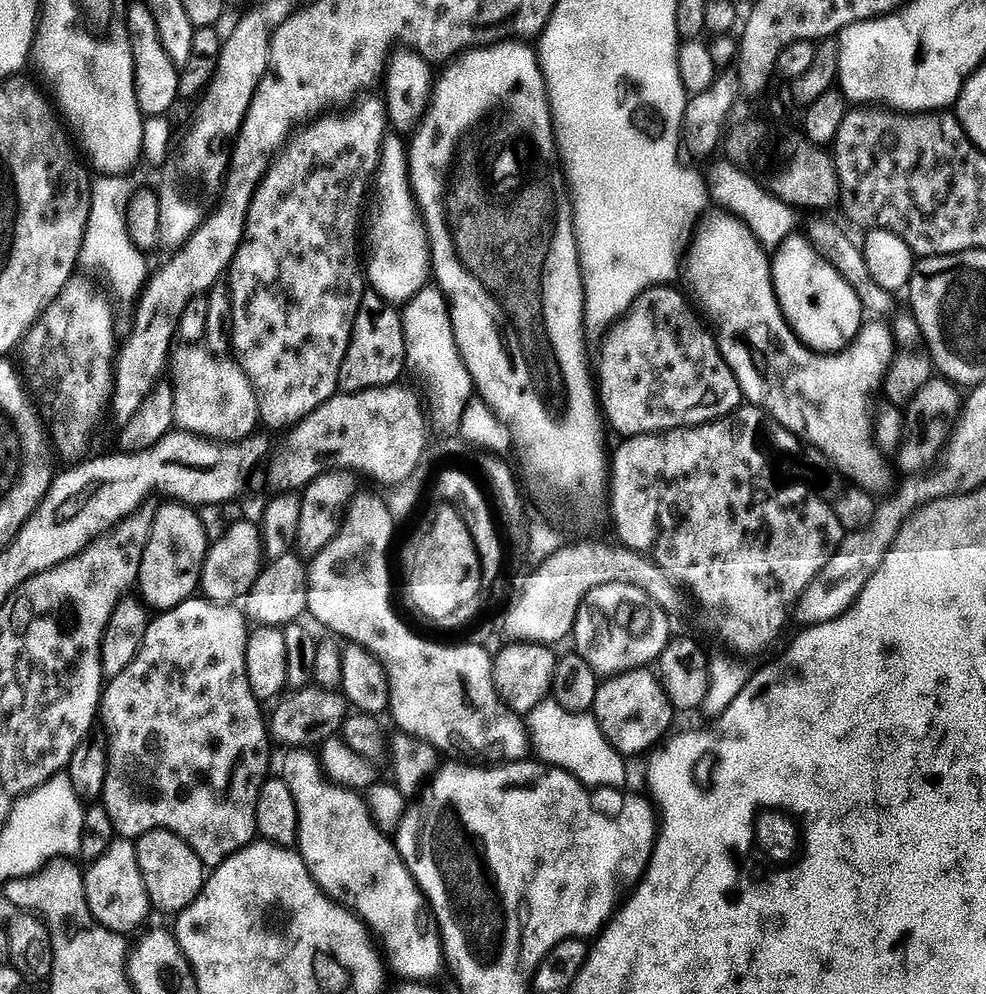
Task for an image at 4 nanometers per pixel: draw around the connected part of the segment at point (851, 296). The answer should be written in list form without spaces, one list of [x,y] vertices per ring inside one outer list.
[[[800,234],[789,236],[775,249],[771,266],[772,287],[776,289],[780,311],[792,331],[814,352],[835,354],[844,351],[860,333],[866,320],[866,309],[842,273]]]

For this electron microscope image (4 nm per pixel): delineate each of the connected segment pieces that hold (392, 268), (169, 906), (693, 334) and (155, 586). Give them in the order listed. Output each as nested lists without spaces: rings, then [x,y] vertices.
[[[385,139],[384,148],[380,152],[380,166],[374,177],[374,200],[380,209],[372,220],[372,233],[367,233],[366,240],[372,243],[372,253],[366,256],[366,280],[371,291],[377,292],[381,298],[389,302],[408,302],[422,291],[430,280],[432,272],[432,250],[430,232],[426,227],[425,217],[418,207],[417,197],[412,187],[408,152],[400,140]]]
[[[147,832],[135,841],[138,866],[146,882],[148,898],[153,909],[179,914],[200,897],[206,883],[206,865],[194,854],[185,840],[172,832]]]
[[[676,286],[648,288],[603,333],[605,336],[600,344],[598,400],[602,405],[602,416],[607,427],[611,431],[613,428],[620,438],[655,436],[674,432],[677,428],[697,428],[703,424],[712,424],[724,416],[731,416],[741,407],[738,378],[734,378],[726,358],[720,352],[717,337],[708,333],[709,325],[696,317],[697,309],[688,305],[689,297],[685,296]]]
[[[175,502],[165,505],[165,508],[159,509],[152,526],[152,536],[145,548],[138,583],[138,592],[144,604],[157,613],[169,612],[197,595],[201,587],[204,560],[210,547],[208,532],[193,509]]]

